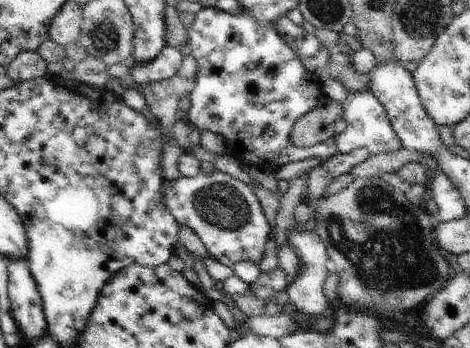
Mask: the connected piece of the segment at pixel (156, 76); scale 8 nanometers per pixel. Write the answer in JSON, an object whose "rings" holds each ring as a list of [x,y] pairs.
{"rings":[[[167,45],[151,63],[145,63],[143,67],[130,67],[128,75],[139,85],[171,79],[179,71],[183,58],[179,49]]]}

